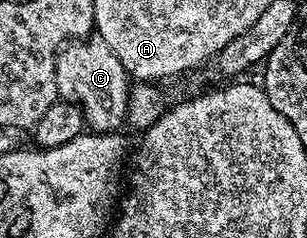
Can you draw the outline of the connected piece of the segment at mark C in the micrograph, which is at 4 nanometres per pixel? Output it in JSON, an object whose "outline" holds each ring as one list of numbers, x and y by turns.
{"outline":[[88,38,83,44,84,48,72,46,57,56,55,70,57,95,80,108,85,125,91,131,115,133,127,117,130,75,122,62,118,61,114,50,110,50,110,46,106,46,104,40]]}

